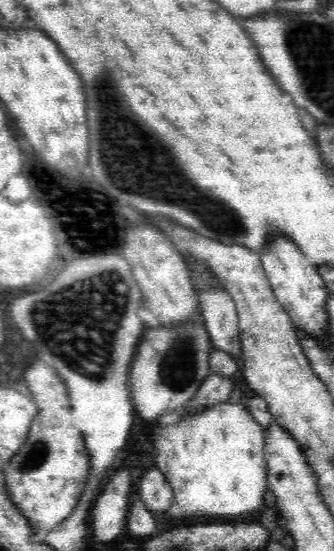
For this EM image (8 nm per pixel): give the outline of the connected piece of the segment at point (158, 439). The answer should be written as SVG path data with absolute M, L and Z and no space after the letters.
M221 403L199 415L183 415L175 425L159 427L153 433L153 443L157 447L156 466L168 479L174 491L173 505L168 509L171 515L197 519L219 519L229 522L235 519L254 518L265 511L263 497L268 490L268 469L265 466L265 431L241 403Z

